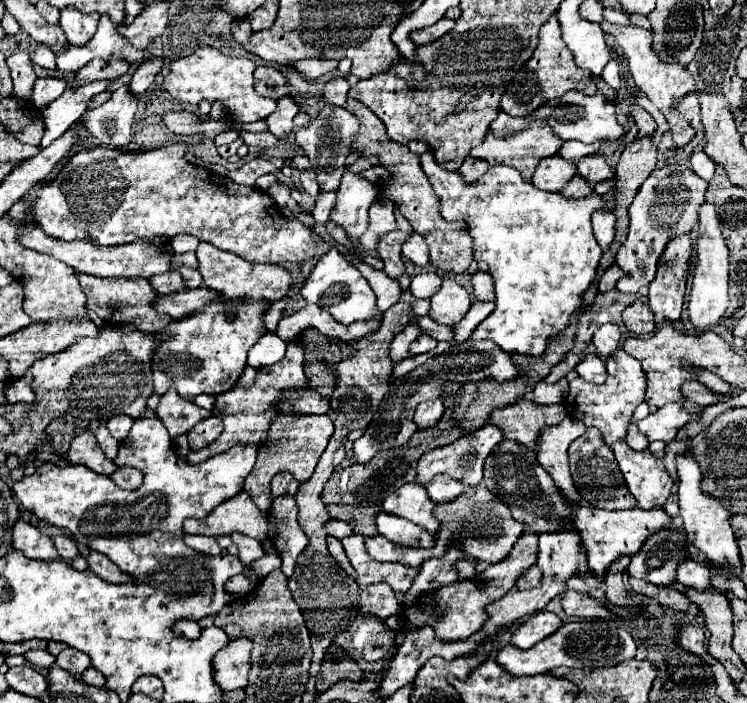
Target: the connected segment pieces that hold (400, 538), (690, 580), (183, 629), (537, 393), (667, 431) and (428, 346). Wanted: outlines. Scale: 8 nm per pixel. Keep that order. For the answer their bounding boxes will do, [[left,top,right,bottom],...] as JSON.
[[377,511,433,547],[677,557,711,589],[175,621,201,639],[531,379,569,405],[639,403,691,443],[409,335,437,355]]

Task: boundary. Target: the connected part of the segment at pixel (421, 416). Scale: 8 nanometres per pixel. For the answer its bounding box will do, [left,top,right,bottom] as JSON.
[415,399,443,429]

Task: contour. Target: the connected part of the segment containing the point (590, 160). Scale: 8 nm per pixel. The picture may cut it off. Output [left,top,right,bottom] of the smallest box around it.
[577,155,613,183]

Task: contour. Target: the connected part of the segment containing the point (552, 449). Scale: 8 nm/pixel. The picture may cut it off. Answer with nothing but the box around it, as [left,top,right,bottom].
[537,417,585,503]

